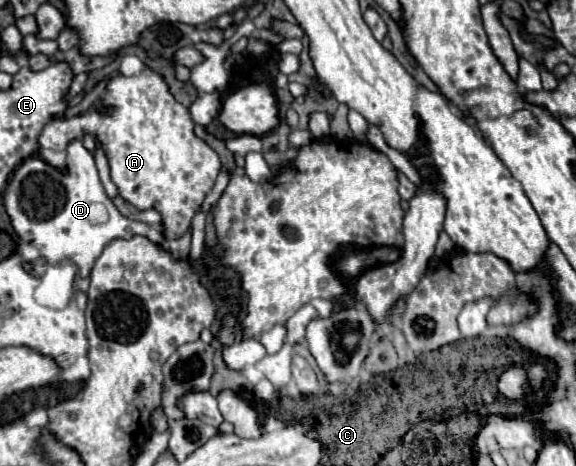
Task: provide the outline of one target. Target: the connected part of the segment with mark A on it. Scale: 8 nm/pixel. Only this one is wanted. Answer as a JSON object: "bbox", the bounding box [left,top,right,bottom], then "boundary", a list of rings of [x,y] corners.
{"bbox":[38,67,220,238],"boundary":[[[148,67],[134,77],[116,75],[100,101],[110,107],[108,115],[100,115],[92,107],[80,117],[54,119],[42,129],[38,145],[42,149],[64,151],[72,137],[82,137],[84,133],[98,135],[108,153],[112,181],[122,199],[138,211],[156,209],[162,215],[165,238],[179,238],[188,231],[194,213],[220,173],[216,151],[194,135],[188,109],[170,95],[164,79]]]}

